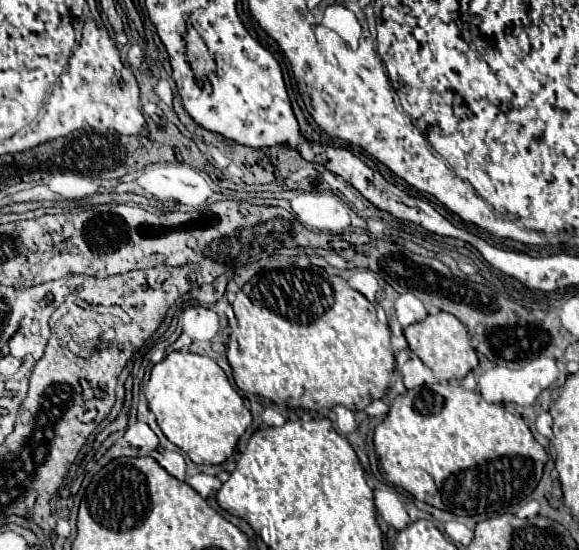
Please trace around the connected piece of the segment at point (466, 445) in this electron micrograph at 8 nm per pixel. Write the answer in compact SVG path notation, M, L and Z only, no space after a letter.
M449 382L427 384L397 396L387 418L375 428L373 442L387 482L405 488L421 502L433 504L435 508L457 516L477 514L483 518L493 518L505 512L509 506L519 504L535 490L547 462L545 448L533 438L529 426L519 414L511 414L503 406L489 404L477 392L465 390L463 386L453 386Z

